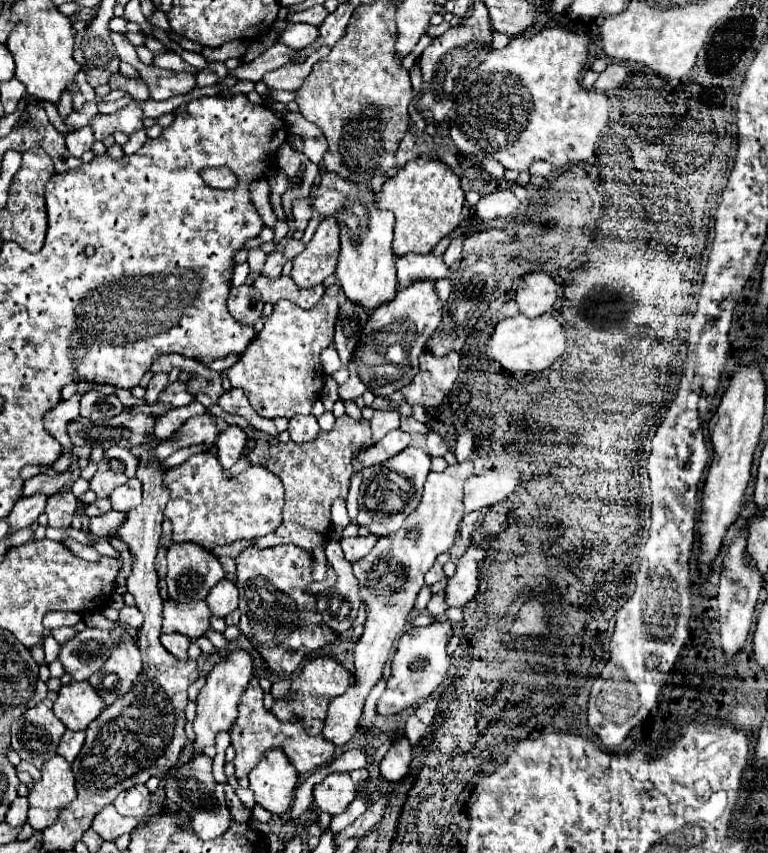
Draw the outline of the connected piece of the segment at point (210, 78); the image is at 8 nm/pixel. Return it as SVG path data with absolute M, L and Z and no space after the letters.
M210 69L200 70L196 76L196 86L197 87L205 87L211 86L217 83L218 76L217 74Z

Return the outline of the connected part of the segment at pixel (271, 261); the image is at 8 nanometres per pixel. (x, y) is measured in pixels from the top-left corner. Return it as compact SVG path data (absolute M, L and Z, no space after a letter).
M273 253L267 257L263 269L261 269L261 275L265 275L267 279L277 279L281 275L281 269L285 265L285 259L281 257L281 253Z

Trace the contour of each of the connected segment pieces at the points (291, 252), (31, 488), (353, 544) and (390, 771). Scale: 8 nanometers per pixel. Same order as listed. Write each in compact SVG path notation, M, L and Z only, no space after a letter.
M289 239L289 241L285 243L285 247L283 247L283 255L285 255L285 259L293 259L293 257L299 255L303 249L305 249L305 245L303 245L301 241Z
M65 471L63 475L57 475L57 477L49 477L46 474L35 475L35 477L24 481L23 496L29 497L37 491L41 491L45 495L53 495L59 489L63 489L69 481L71 481L71 471Z
M367 535L367 537L349 537L349 539L341 539L341 547L345 551L345 559L349 563L359 561L361 557L365 557L373 545L375 545L377 537L375 535Z
M405 737L393 743L393 747L387 751L387 755L379 763L381 779L387 783L399 783L409 773L409 761L411 761L411 745Z

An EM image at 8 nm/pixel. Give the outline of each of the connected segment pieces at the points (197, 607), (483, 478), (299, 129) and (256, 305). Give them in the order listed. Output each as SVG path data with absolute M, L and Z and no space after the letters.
M167 599L163 605L163 631L179 631L195 639L209 629L209 617L211 611L205 601L173 603Z
M511 465L489 469L483 475L469 477L465 483L465 499L463 499L465 513L479 511L507 499L519 485L519 477L521 471Z
M287 112L283 115L283 120L291 133L301 135L303 139L313 137L313 135L323 135L321 129L317 129L313 123L307 121L299 112Z
M241 285L237 289L231 289L227 307L235 321L245 325L255 325L255 321L261 317L263 301L259 291L255 291L251 285Z

